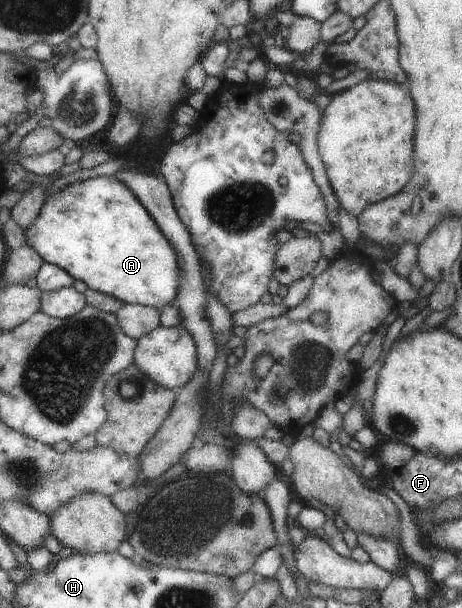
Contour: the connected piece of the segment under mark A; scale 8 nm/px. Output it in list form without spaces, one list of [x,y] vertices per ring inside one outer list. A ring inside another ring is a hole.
[[[101,175],[87,178],[84,180],[76,180],[73,183],[68,183],[62,189],[48,195],[43,200],[40,206],[40,211],[37,213],[35,220],[23,229],[24,245],[34,249],[43,262],[55,265],[63,269],[67,274],[70,274],[74,279],[82,281],[86,287],[91,290],[102,292],[116,299],[119,299],[123,304],[140,304],[143,306],[156,308],[158,311],[164,304],[173,303],[176,295],[178,268],[177,259],[174,250],[168,245],[164,239],[162,232],[158,229],[156,222],[151,218],[151,215],[144,209],[144,206],[137,200],[137,197],[125,187],[123,183],[115,180],[114,176]]]

